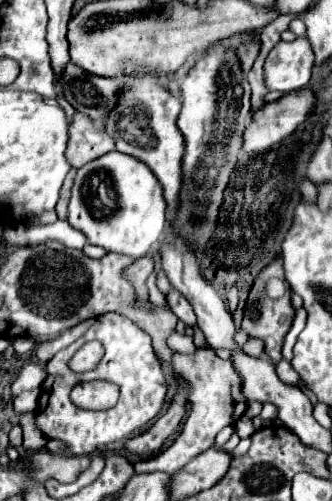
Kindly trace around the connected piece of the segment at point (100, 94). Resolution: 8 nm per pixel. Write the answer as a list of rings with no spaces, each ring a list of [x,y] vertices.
[[[68,63],[60,75],[56,75],[64,99],[80,113],[88,115],[98,127],[104,125],[104,117],[116,107],[116,91],[120,83],[116,79],[88,75],[74,63]]]

